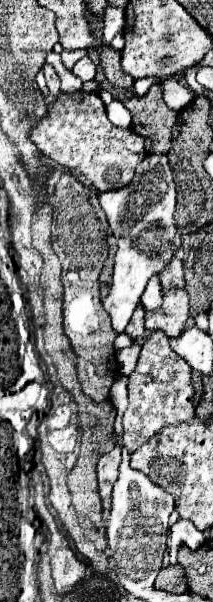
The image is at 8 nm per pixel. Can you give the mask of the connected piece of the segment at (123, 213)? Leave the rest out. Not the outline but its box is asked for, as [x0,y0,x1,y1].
[98,154,182,332]

